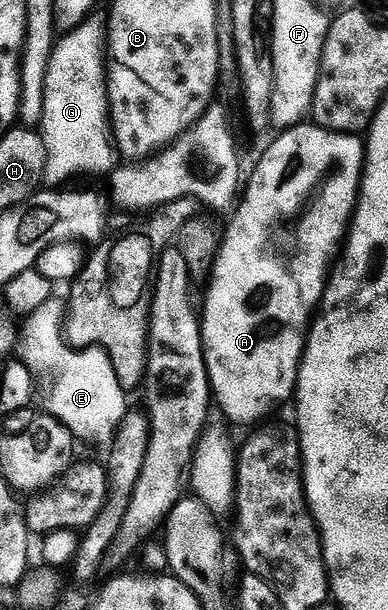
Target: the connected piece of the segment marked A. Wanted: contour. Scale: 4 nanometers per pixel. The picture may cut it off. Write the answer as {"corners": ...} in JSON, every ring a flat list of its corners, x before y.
{"corners":[[304,122,302,124,295,125,294,128,289,128,278,133,279,137,272,142,267,148,267,153,263,156,263,161,259,164,259,169,251,176,251,181,246,181,245,191,242,193,241,199,238,201,237,207,234,209,235,217,232,218,231,224,226,225,225,235,223,238,223,246,219,250,219,255,215,258,215,263,213,269,209,274,209,285,211,284,211,289,207,292,207,305,203,308,203,316,201,315,201,331,203,333,203,360,207,363,207,376,211,380,211,390,213,393,214,403,219,404,219,408,232,420,235,424,251,424,250,426,258,425,260,422,266,421,267,416,271,411,274,410,278,404,283,404,286,400,290,401,294,397,297,391,297,385,299,382,299,364,303,361,303,350,307,346,307,334,313,323,313,317,316,315,317,309,322,305,323,293,327,290,327,282,333,271,333,265,340,259,341,249,344,247,347,233,351,230,351,222,355,219,355,209,359,203,359,189,363,182,363,169,365,167,365,144,358,135,348,134,346,132,330,132,324,128,319,127,318,124,314,122]]}

